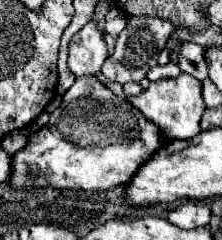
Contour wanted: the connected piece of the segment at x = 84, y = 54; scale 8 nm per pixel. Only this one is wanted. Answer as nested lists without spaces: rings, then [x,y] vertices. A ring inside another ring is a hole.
[[[88,22],[72,40],[68,54],[68,70],[76,76],[96,76],[108,58],[108,50],[102,38],[102,32]]]

